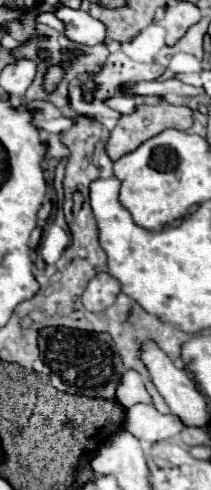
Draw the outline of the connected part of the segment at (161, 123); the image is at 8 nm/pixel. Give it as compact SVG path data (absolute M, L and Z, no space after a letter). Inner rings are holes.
M167 101L159 105L139 105L135 113L123 115L115 129L109 135L105 151L111 161L131 153L147 139L155 137L157 133L173 127L187 131L193 125L191 109L187 107L171 107Z

